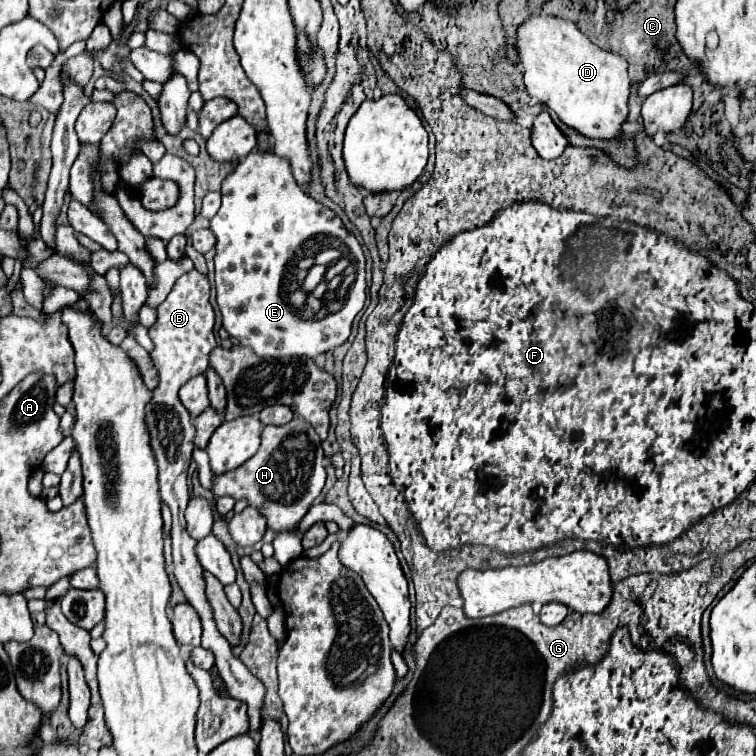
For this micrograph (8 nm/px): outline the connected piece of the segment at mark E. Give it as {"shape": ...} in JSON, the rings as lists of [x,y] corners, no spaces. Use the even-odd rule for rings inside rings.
{"shape":[[[253,151],[241,159],[225,179],[221,195],[223,203],[211,219],[211,231],[217,237],[215,287],[225,331],[259,357],[297,355],[315,359],[343,345],[351,333],[355,315],[365,303],[365,255],[355,235],[343,227],[343,221],[329,207],[305,195],[293,179],[289,163],[273,153]],[[323,249],[343,249],[343,263],[351,265],[341,275],[327,281],[325,293],[315,297],[315,291],[303,289],[303,281],[315,265],[317,253]]]}

